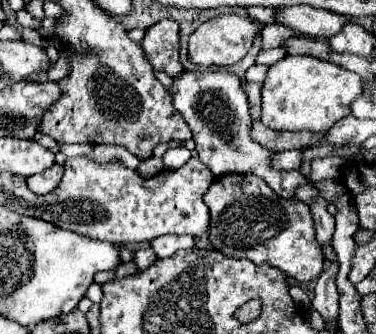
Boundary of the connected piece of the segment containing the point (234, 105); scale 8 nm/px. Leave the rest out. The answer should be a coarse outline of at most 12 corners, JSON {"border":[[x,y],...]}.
{"border":[[185,71],[169,91],[215,177],[257,175],[289,197],[301,171],[275,173],[249,137],[241,81]]}

